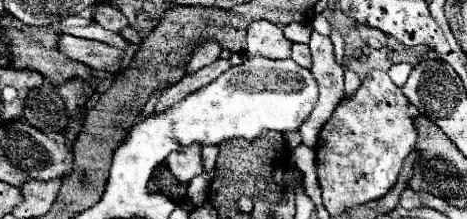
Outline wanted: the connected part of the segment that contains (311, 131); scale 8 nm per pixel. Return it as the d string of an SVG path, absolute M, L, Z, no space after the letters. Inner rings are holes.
M313 31L309 49L313 53L311 73L319 83L319 101L317 101L311 117L299 127L299 133L301 133L301 139L305 145L315 147L325 121L331 117L337 101L341 101L341 97L345 97L344 69L335 63L333 43L329 37Z

